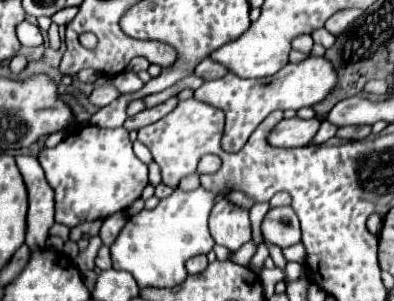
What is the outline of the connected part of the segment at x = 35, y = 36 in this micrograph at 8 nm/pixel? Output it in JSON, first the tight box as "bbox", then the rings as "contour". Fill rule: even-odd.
{"bbox":[16,20,44,46],"contour":[[[26,20],[16,26],[16,34],[18,34],[18,40],[22,46],[40,46],[44,42],[40,28],[36,24],[26,22]]]}

